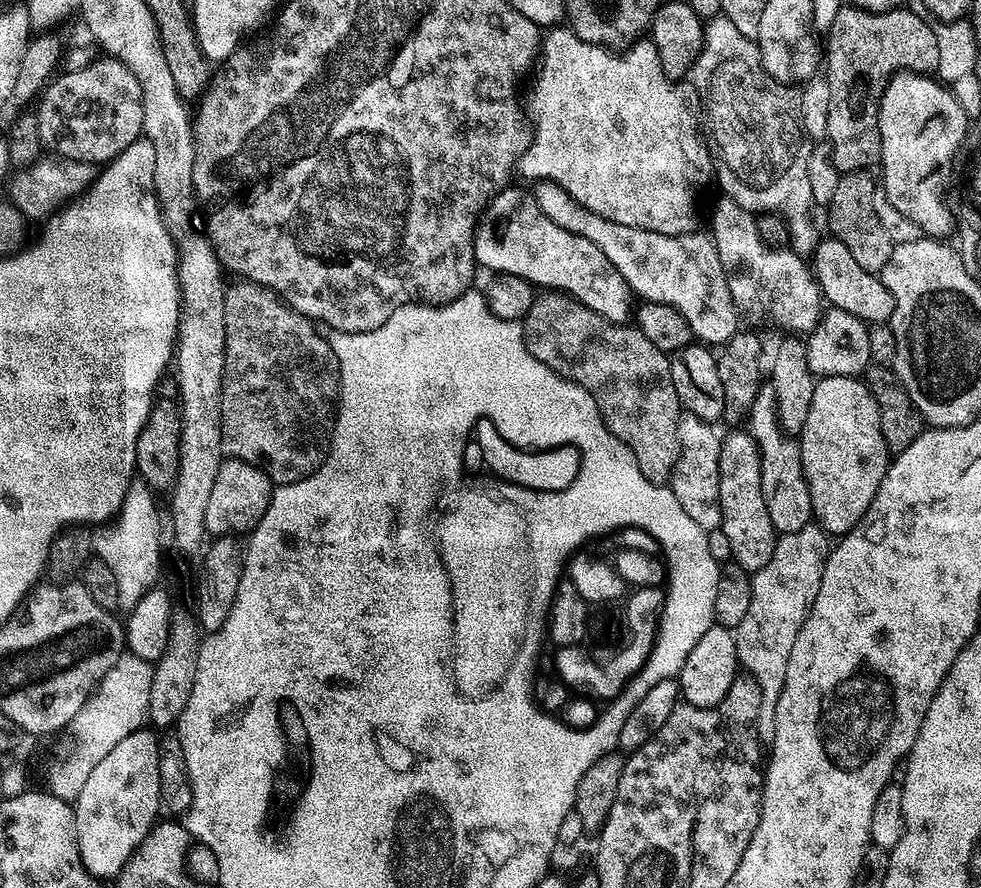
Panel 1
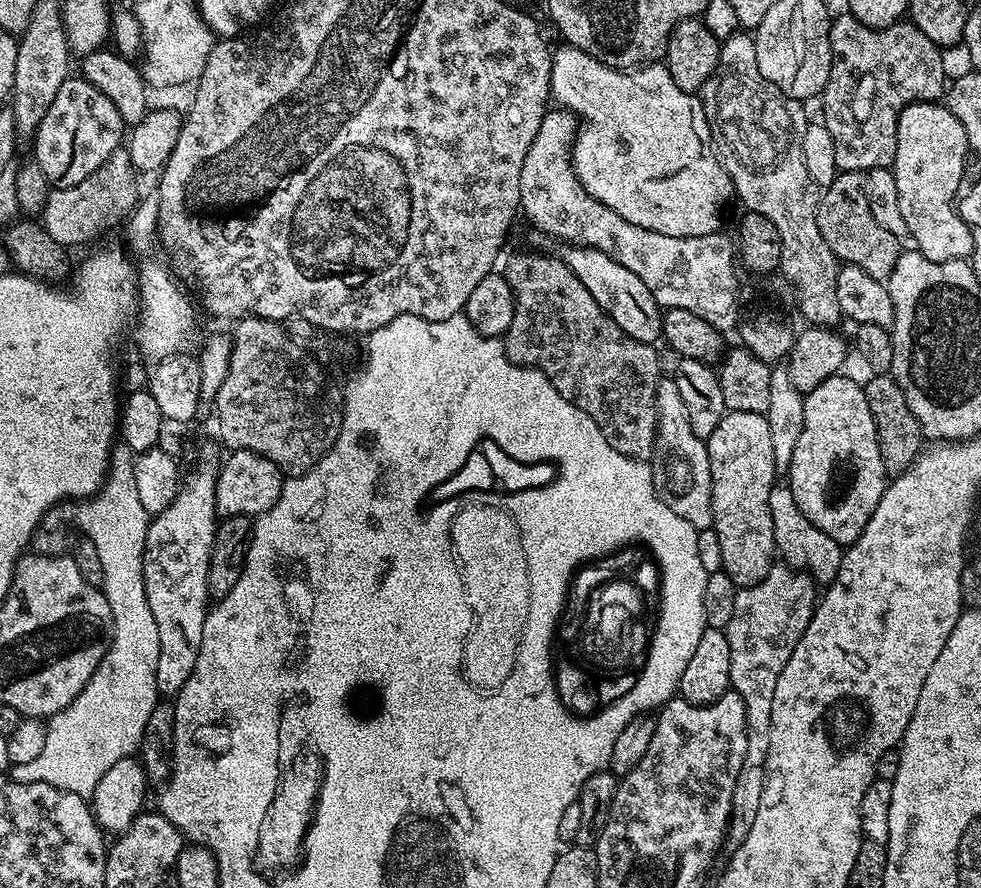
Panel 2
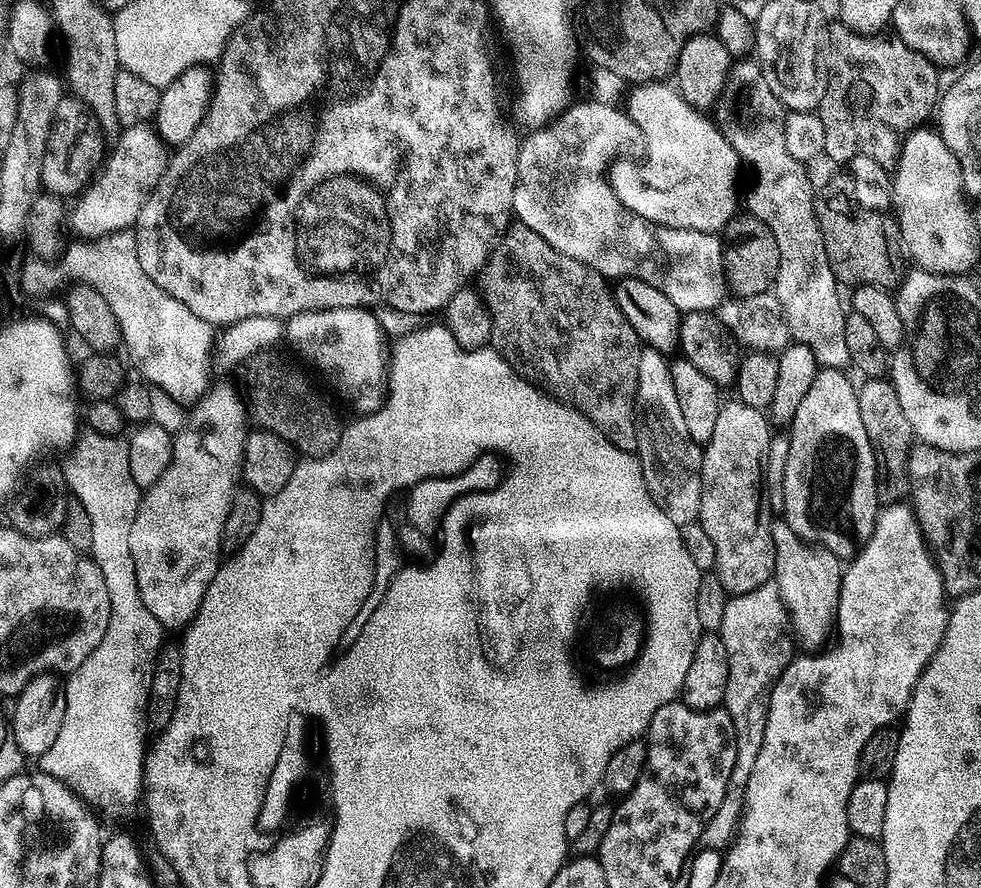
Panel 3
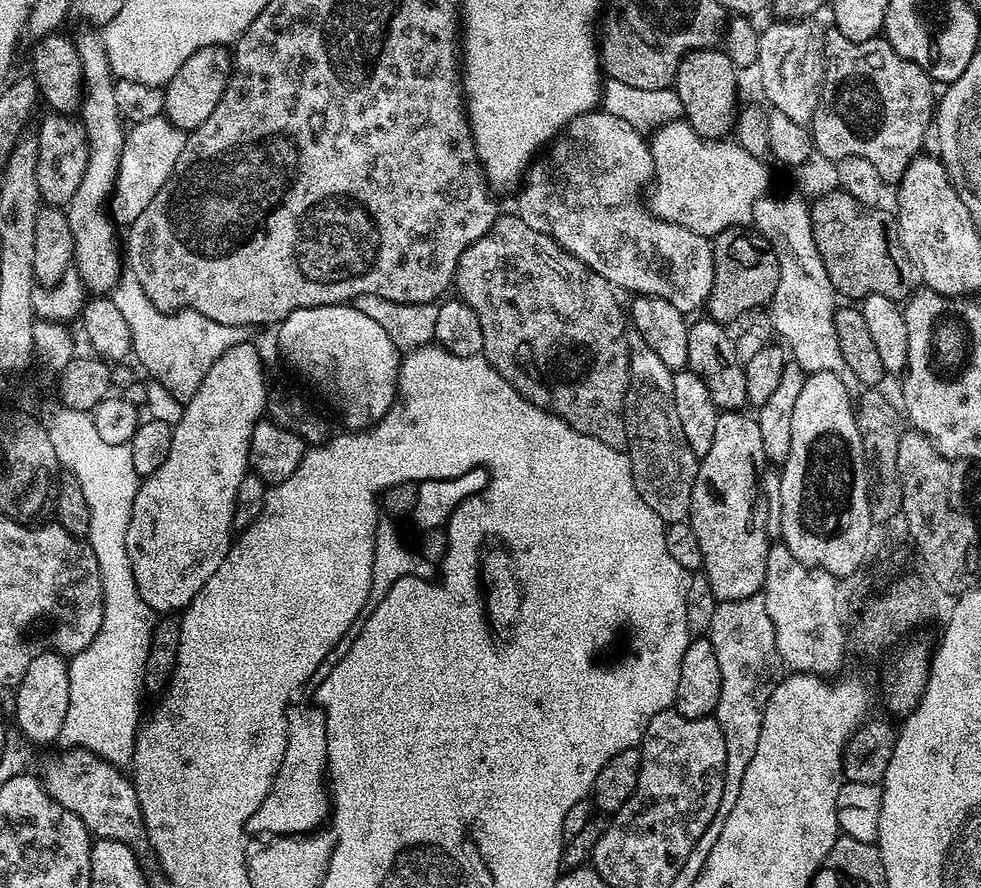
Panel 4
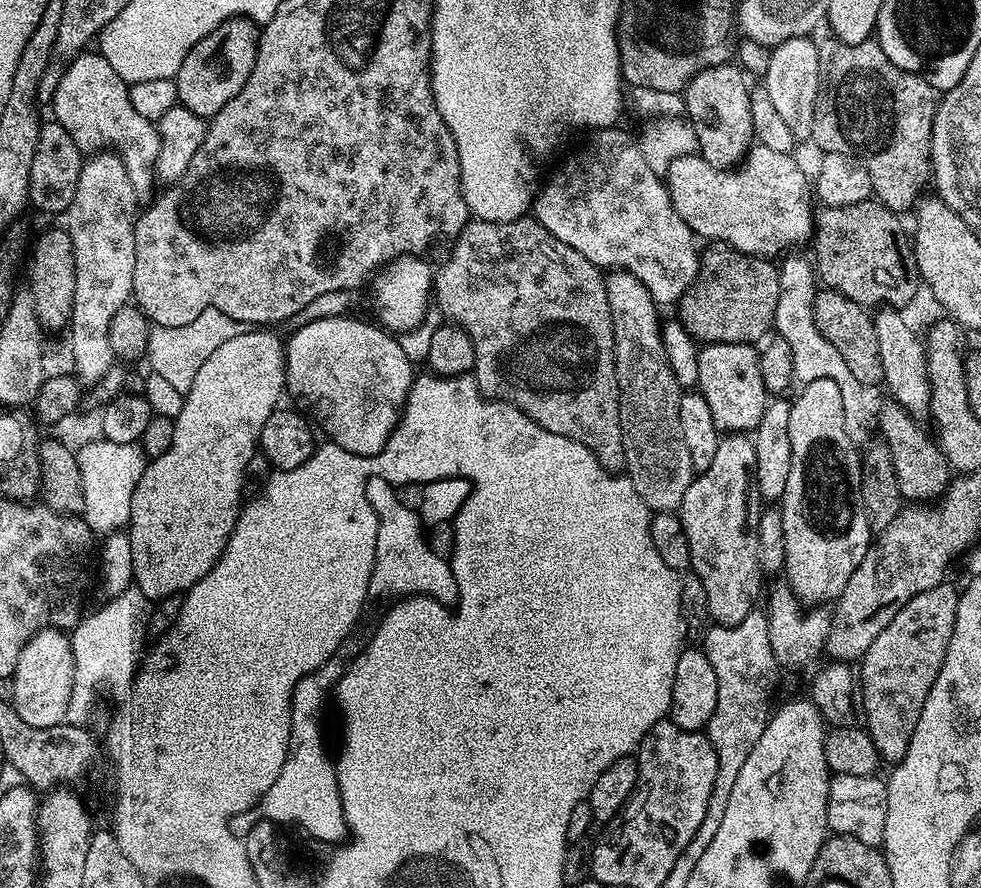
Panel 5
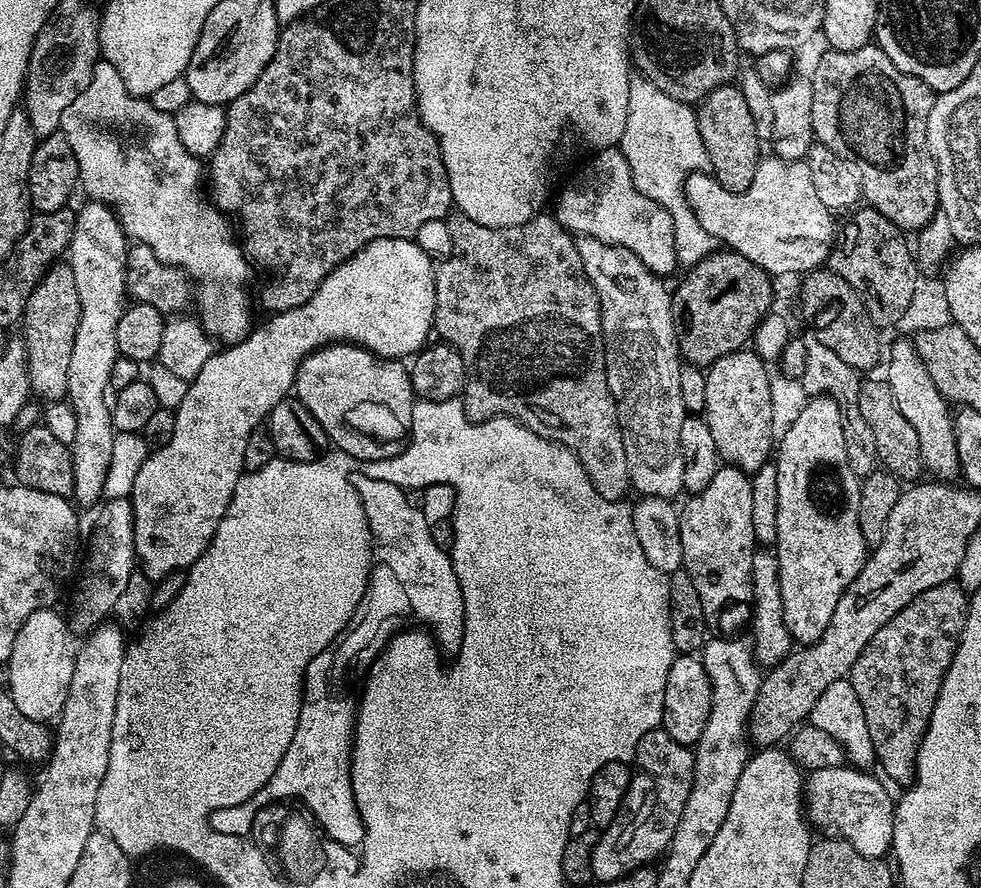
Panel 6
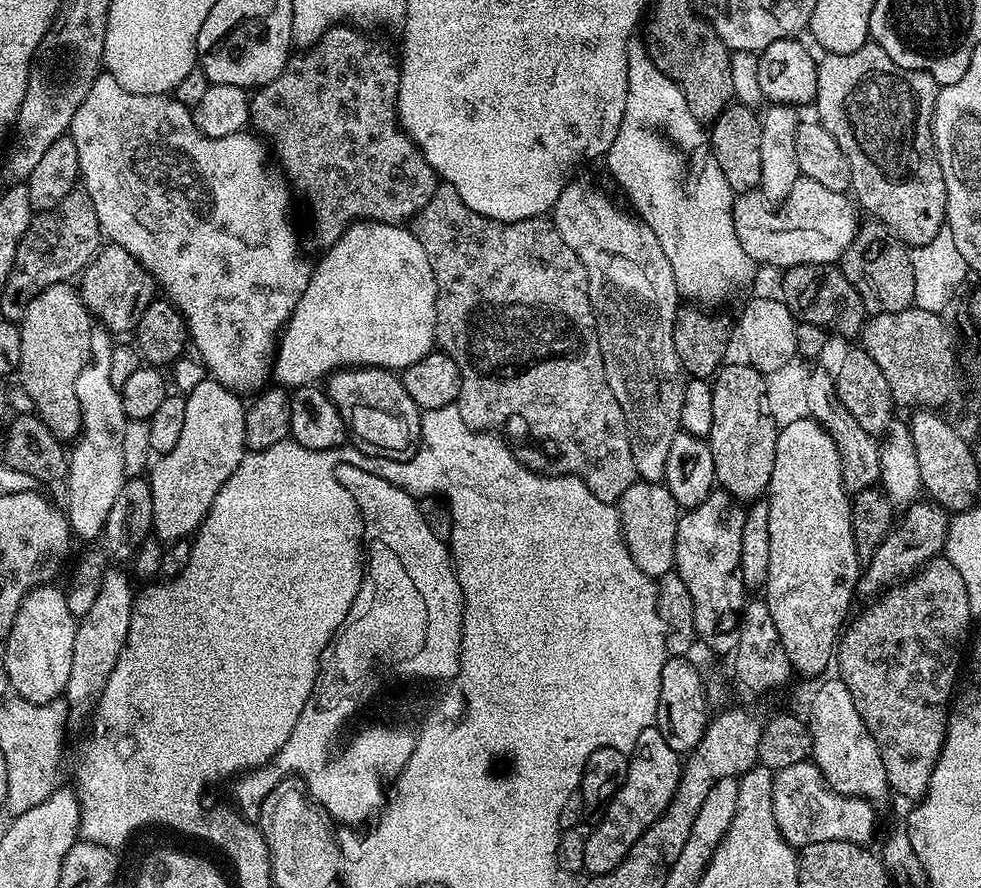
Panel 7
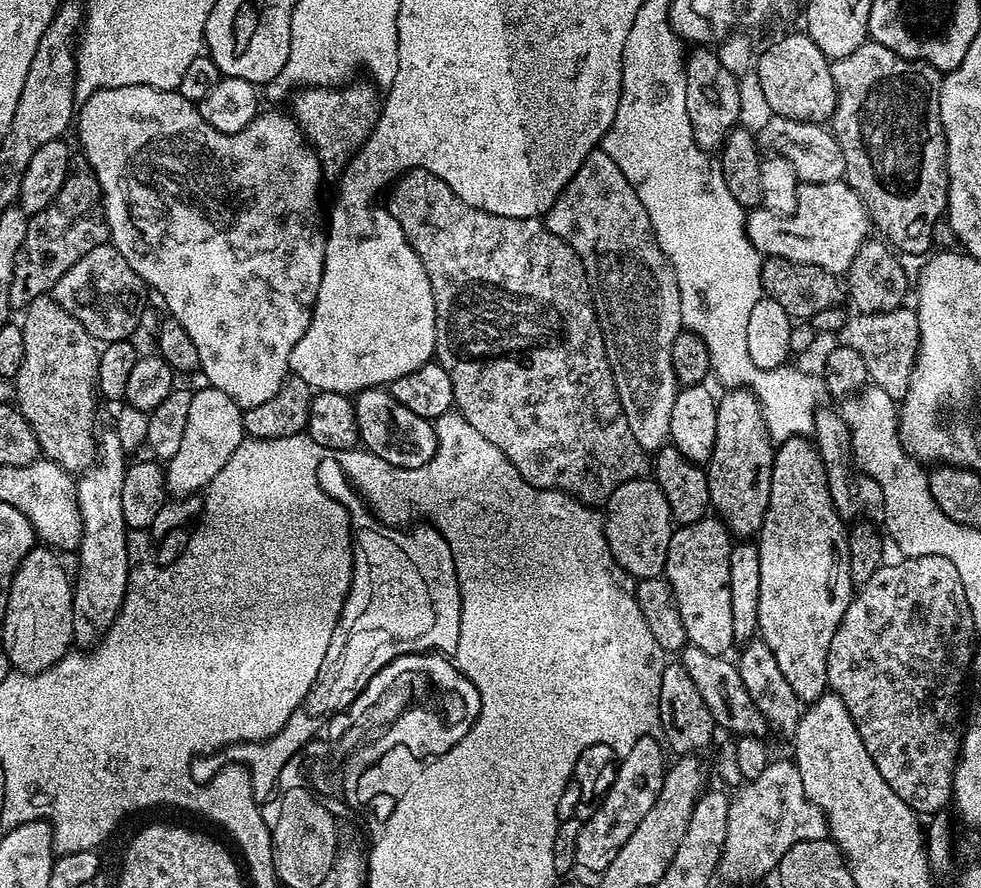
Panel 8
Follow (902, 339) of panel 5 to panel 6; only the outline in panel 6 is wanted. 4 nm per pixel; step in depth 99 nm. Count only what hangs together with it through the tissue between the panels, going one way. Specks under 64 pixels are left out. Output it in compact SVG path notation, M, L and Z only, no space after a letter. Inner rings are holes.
M896 340L886 348L886 364L888 360L888 382L891 393L906 418L914 426L918 434L918 445L921 451L921 462L929 472L932 471L937 481L952 482L960 476L960 459L958 458L958 442L952 425L953 409L949 401L934 386L934 378L930 378L928 367L924 359L919 356L915 343L909 340Z

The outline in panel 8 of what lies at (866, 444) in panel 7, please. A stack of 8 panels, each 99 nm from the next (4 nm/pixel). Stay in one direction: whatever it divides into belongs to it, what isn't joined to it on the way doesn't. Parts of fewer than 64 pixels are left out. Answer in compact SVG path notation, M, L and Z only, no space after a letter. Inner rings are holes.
M819 407L816 412L814 443L820 451L822 462L826 466L826 482L830 486L830 498L845 522L880 522L885 519L884 495L882 486L870 474L859 471L852 454L852 435L848 423L839 411Z

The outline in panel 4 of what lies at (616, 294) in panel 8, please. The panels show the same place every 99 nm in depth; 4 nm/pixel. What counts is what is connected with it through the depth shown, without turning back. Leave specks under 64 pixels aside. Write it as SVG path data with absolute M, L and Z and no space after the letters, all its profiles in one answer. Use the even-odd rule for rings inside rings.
M637 334L629 335L630 378L624 399L624 421L628 431L628 460L632 463L632 477L642 502L664 520L665 525L683 524L688 520L692 505L692 491L696 481L698 458L682 434L678 410L674 410L674 382L672 372L654 354L650 346Z

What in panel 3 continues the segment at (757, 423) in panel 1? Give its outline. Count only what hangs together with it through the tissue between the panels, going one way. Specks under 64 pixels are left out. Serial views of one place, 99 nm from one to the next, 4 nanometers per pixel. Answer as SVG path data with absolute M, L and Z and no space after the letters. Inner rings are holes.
M782 518L773 519L772 537L776 563L774 583L788 608L791 631L799 643L801 640L808 647L805 649L819 649L825 643L823 640L827 636L829 639L834 632L838 598L844 577L841 557L818 544L803 540Z

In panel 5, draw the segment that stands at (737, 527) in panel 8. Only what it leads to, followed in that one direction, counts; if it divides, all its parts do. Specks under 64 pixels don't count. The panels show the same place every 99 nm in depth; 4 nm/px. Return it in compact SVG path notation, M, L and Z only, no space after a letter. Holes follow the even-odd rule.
M718 342L700 348L696 388L706 398L714 426L721 434L748 434L762 422L770 393L763 384L759 360L759 351L750 344Z

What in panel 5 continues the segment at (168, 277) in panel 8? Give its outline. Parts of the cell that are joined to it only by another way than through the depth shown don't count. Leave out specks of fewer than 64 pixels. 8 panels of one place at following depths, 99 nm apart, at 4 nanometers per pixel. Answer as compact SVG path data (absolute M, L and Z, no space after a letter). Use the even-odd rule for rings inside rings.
M90 51L73 57L60 72L50 111L56 115L53 116L55 123L62 125L66 134L74 138L81 153L95 154L109 148L120 156L130 174L130 182L137 193L144 194L154 184L160 129L130 106L128 84L114 71L110 62L106 62L99 51Z

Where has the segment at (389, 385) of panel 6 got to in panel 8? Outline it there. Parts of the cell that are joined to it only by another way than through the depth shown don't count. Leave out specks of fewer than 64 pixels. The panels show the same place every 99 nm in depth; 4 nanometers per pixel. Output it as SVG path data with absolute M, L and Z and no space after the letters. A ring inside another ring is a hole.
M370 388L357 393L354 403L361 443L372 455L399 468L412 469L430 462L430 458L437 452L435 425L407 410L406 406L394 399L391 391Z

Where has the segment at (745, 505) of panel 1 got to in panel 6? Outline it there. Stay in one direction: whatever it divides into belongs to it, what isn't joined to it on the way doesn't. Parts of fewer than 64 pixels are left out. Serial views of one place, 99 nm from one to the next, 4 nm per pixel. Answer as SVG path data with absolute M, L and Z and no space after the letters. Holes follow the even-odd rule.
M722 466L710 478L706 490L689 495L680 512L683 571L694 582L709 625L720 634L736 634L752 619L752 579L750 566L758 547L754 518L750 518L749 473L741 468Z

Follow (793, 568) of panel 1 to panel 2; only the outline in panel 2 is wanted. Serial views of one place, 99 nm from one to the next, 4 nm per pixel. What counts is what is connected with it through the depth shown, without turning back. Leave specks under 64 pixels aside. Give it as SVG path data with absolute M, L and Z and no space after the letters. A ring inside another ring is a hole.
M783 562L773 563L762 582L739 589L734 598L734 618L730 618L726 629L730 642L730 688L740 695L746 706L746 758L742 762L742 770L738 770L738 782L734 782L726 837L729 849L735 850L744 841L746 834L750 834L750 826L754 826L754 818L758 818L758 802L762 802L764 785L764 763L770 750L770 710L774 710L774 686L778 686L778 674L782 674L782 666L790 662L790 654L794 654L794 646L798 646L817 603L818 588L812 577L803 570L793 571Z

